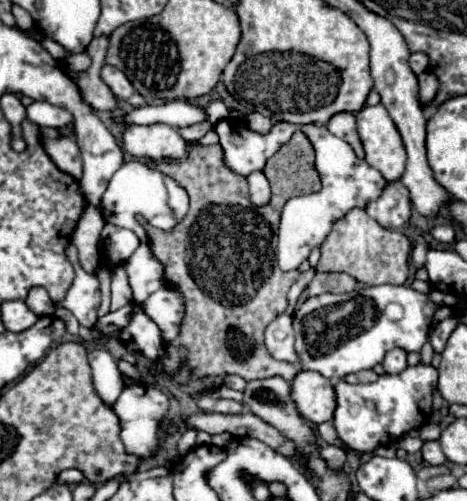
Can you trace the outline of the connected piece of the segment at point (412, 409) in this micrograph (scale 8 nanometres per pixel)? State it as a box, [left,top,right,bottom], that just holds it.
[332,364,438,452]

